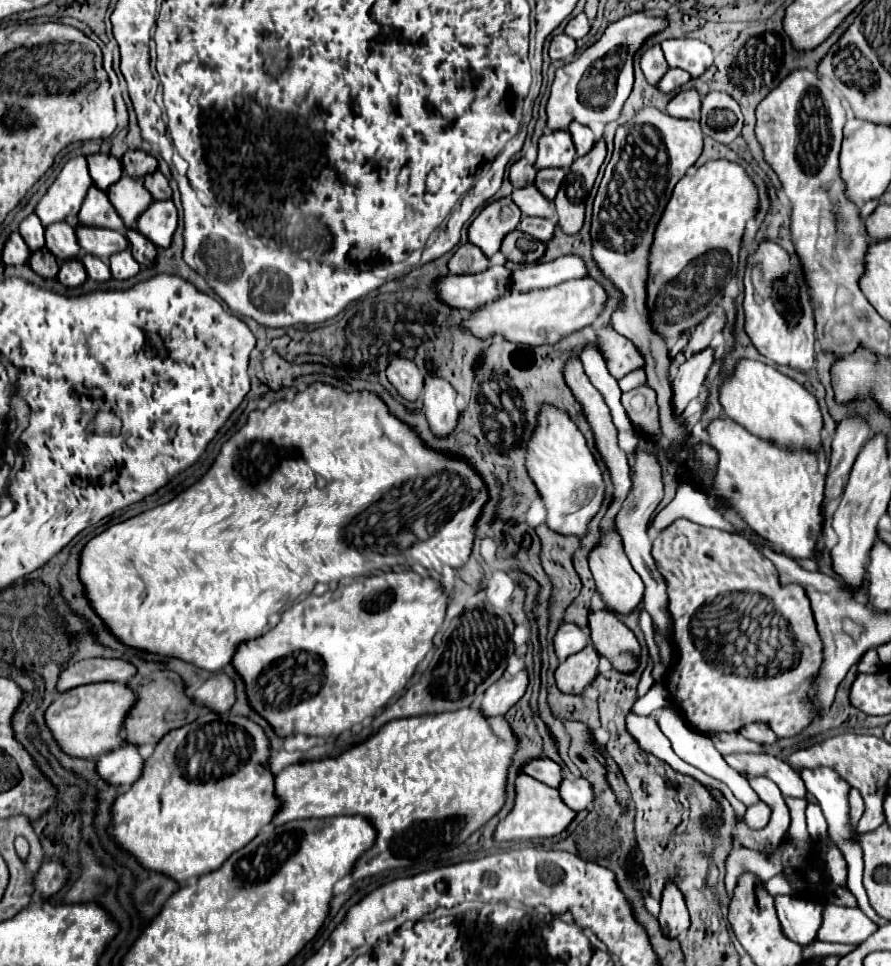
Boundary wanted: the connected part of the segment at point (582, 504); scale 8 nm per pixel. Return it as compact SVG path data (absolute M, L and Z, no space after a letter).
M553 406L541 410L535 436L529 442L527 470L547 508L547 526L563 536L587 536L589 524L597 518L605 502L603 470L575 422Z

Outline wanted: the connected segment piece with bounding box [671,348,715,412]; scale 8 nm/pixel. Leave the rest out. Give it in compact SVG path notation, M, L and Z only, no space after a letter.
M715 348L703 350L703 354L691 354L685 360L685 364L681 364L677 368L675 380L671 382L673 384L675 412L683 412L685 406L689 404L689 400L697 398L697 394L699 394L705 378L707 378L709 366L713 362L715 362Z

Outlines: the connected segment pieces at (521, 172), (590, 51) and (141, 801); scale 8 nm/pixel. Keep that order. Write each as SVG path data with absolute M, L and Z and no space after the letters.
M521 158L521 160L513 162L513 166L509 168L509 180L511 180L513 188L529 186L535 180L535 168L525 158Z
M645 12L625 16L607 26L603 36L589 46L575 62L557 68L547 100L547 128L567 130L569 122L591 126L595 122L609 124L619 118L625 100L633 88L633 54L641 48L647 36L663 30L667 22L659 16L647 16Z
M207 712L191 724L171 730L171 734L155 746L153 756L145 760L141 778L113 804L111 834L115 842L135 854L145 868L165 872L177 882L217 870L235 850L251 842L279 812L275 774L269 768L269 758L271 740L257 722L245 716Z

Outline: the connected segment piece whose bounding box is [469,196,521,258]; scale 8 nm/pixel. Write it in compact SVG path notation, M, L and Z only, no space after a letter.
M499 198L487 204L469 226L469 242L479 246L485 256L493 256L503 238L513 232L521 222L521 210L511 198Z

